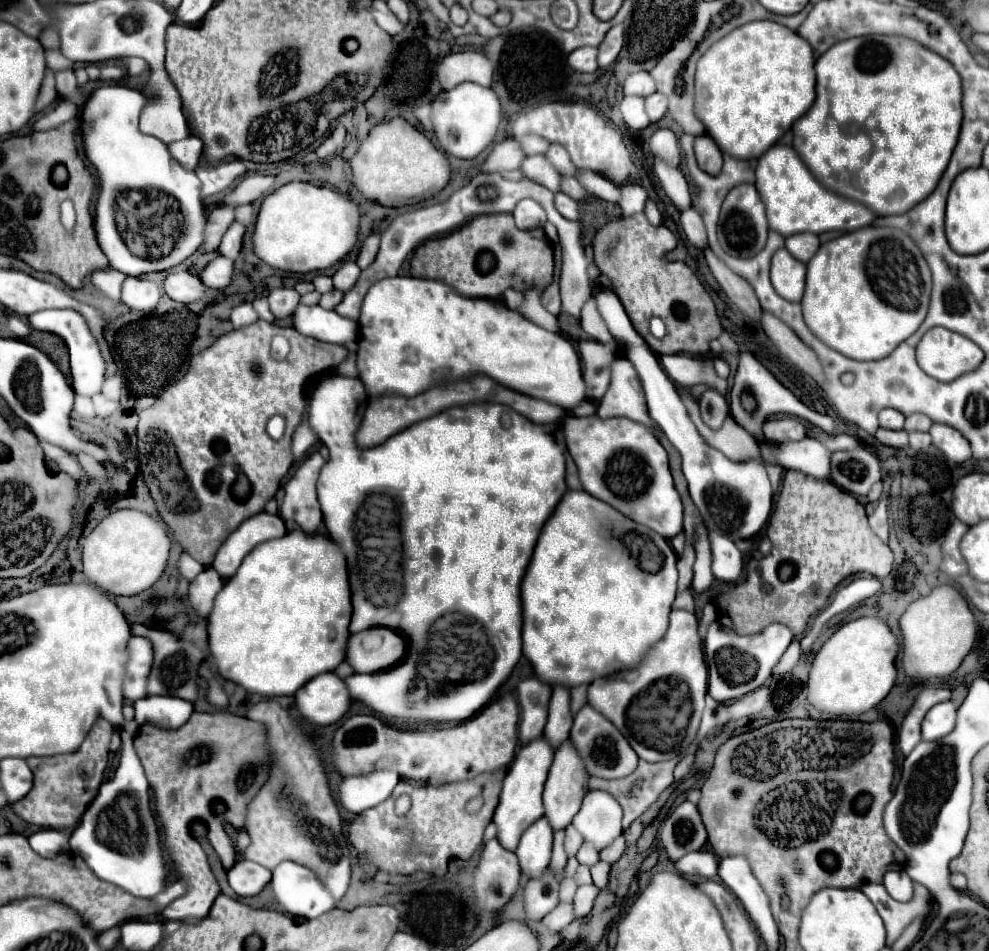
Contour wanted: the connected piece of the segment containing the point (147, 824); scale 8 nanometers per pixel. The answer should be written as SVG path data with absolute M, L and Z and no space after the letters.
M121 731L121 763L115 777L99 787L81 823L69 837L71 851L79 853L87 867L103 881L109 881L135 897L153 897L165 887L165 865L159 845L159 831L151 813L149 783L133 749L133 735Z

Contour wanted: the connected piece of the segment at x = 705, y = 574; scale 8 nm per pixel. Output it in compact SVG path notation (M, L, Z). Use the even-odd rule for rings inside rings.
M699 525L697 529L697 541L695 541L695 551L697 551L697 561L693 565L693 589L695 591L705 591L713 583L713 573L709 569L709 541L705 541L705 525Z

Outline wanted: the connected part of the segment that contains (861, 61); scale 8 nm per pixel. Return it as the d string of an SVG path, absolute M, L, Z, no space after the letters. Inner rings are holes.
M869 35L869 37L855 37L855 39L835 43L829 51L825 51L817 59L815 73L817 73L817 87L815 87L817 99L811 105L811 109L801 119L797 119L791 127L793 129L793 149L805 161L805 165L809 167L813 177L817 177L817 181L825 189L865 205L875 215L901 215L901 213L907 213L909 209L913 209L913 205L921 203L935 189L937 181L941 179L941 173L945 171L949 157L953 153L953 147L957 143L957 137L959 137L959 127L961 127L961 77L953 69L953 65L947 59L943 59L941 55L925 49L923 45L917 45L917 41L911 41L911 39L905 39L905 37L891 37L891 35Z

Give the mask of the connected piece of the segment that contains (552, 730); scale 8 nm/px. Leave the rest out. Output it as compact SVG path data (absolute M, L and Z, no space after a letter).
M555 687L549 703L549 719L543 731L543 737L553 747L553 751L557 751L565 741L565 737L569 737L571 723L573 723L573 717L569 713L569 689Z

